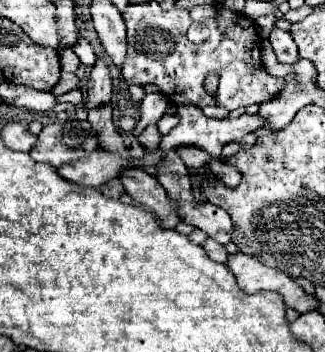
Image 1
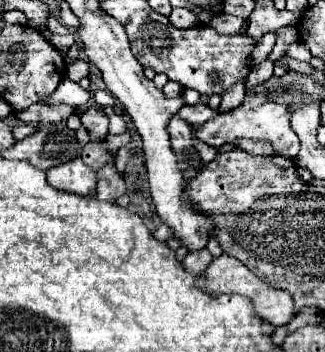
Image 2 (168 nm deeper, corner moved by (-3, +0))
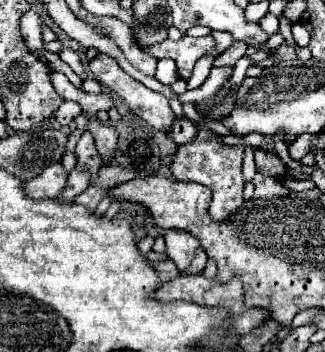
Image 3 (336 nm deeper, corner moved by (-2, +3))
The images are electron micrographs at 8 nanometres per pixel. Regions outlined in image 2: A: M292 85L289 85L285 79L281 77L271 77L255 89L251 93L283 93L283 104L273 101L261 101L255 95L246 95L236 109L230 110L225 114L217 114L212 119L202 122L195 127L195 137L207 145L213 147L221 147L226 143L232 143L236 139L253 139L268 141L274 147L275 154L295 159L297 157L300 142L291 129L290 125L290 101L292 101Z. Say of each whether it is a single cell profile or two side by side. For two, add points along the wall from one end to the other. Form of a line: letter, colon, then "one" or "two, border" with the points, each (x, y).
A: one

